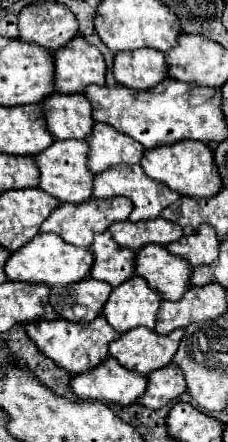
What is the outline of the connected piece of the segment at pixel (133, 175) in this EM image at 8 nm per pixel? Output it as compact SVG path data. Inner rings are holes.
M114 166L94 180L94 198L112 198L112 196L126 196L134 204L134 212L130 214L130 222L140 222L140 220L152 220L158 218L160 212L174 202L178 202L178 192L170 192L168 186L148 178L142 170L142 166Z

